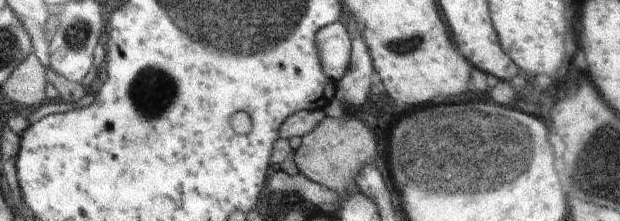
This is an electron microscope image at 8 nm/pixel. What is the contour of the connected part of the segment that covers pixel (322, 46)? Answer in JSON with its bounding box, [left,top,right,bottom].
[317,23,354,81]

